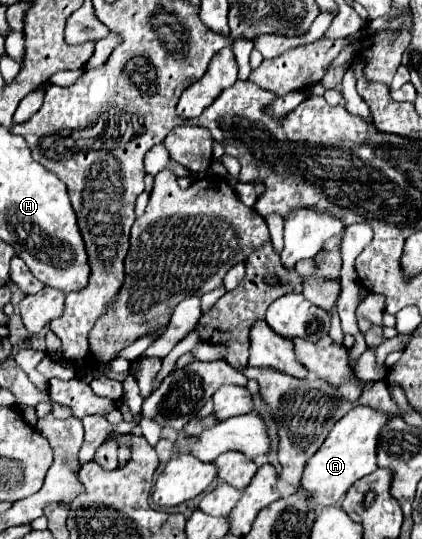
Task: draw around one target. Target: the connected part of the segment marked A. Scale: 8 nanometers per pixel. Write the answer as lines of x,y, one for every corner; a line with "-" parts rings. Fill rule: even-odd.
356,406
352,414
348,414
344,420
336,422
324,444
318,448
318,452
306,462
302,480
300,480
300,490
308,494
308,506
314,512
320,512
326,506
334,506
346,492
348,488
374,472
376,466
376,438
380,428
388,422
388,416
380,416
376,410
368,406

